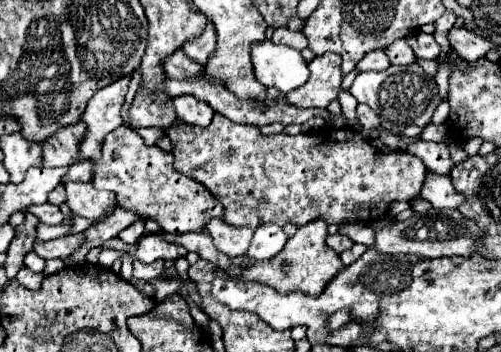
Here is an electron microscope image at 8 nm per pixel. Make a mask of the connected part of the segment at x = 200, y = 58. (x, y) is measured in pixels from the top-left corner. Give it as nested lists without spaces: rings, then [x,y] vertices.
[[[208,21],[204,33],[198,39],[194,39],[192,43],[186,43],[186,51],[184,53],[192,61],[196,61],[200,65],[206,65],[210,55],[214,53],[214,49],[216,49],[216,29],[214,29],[212,21]]]

